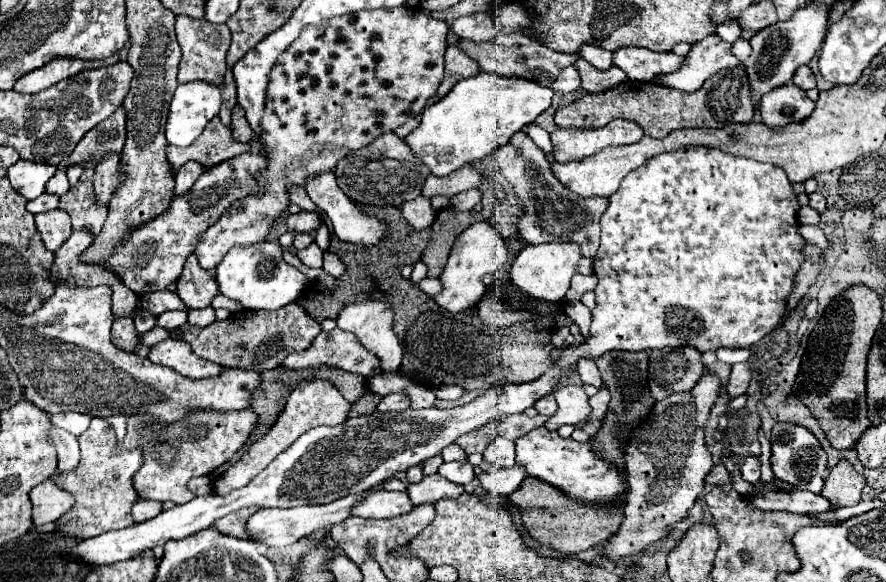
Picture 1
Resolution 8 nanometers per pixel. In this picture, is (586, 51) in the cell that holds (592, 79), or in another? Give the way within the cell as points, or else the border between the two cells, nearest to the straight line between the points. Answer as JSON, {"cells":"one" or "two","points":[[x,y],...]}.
{"cells":"two","points":[[578,57],[586,60],[595,70],[607,71],[614,65]]}

